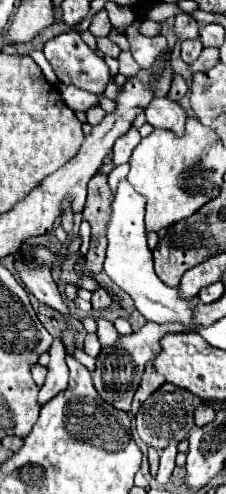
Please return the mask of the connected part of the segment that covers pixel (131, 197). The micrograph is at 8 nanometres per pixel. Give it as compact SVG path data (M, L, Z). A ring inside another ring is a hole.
M121 180L117 194L111 202L111 218L107 222L105 272L121 290L125 290L133 298L135 308L149 322L157 322L157 324L177 322L183 326L191 326L195 318L195 310L199 306L199 296L181 298L179 288L165 286L159 280L159 276L153 270L151 250L147 246L147 230L145 230L143 214L145 214L145 198L127 180Z

